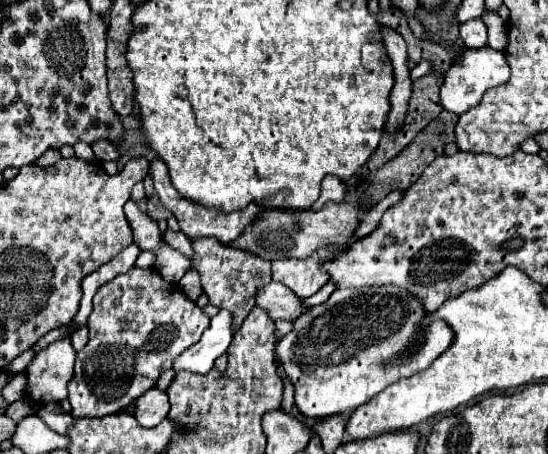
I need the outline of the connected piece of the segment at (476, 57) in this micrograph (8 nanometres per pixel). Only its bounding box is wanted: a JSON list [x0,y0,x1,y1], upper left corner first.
[440,46,510,116]

